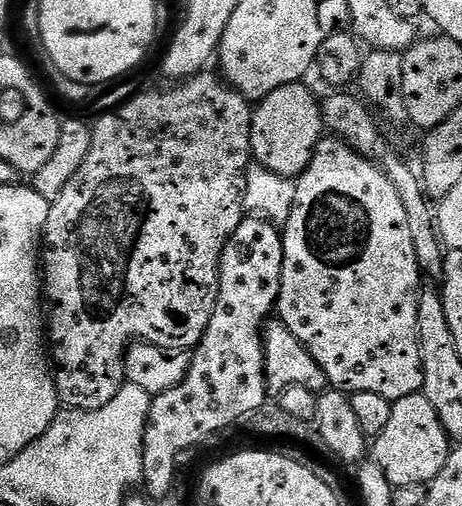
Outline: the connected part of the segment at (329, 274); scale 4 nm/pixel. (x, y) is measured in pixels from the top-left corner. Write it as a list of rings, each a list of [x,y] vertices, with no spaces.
[[[323,136],[318,142],[314,158],[310,166],[296,178],[296,203],[288,215],[288,223],[281,230],[282,234],[282,278],[280,279],[280,295],[276,306],[276,317],[286,324],[288,331],[300,339],[300,343],[320,363],[320,371],[324,371],[327,382],[343,393],[359,393],[373,391],[375,395],[384,395],[391,403],[404,399],[413,393],[422,392],[424,371],[422,370],[422,352],[418,342],[418,294],[424,288],[424,274],[418,266],[416,247],[412,247],[412,231],[408,227],[408,215],[404,211],[404,202],[400,199],[400,191],[392,185],[392,179],[384,175],[378,162],[370,161],[362,153],[357,153],[351,145],[333,136]]]

